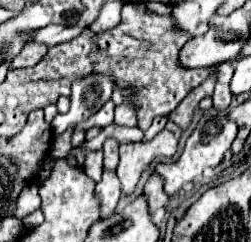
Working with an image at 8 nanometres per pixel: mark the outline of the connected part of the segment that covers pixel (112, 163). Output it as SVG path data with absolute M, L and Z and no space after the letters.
M114 138L104 142L104 168L116 170L118 166L118 142Z

